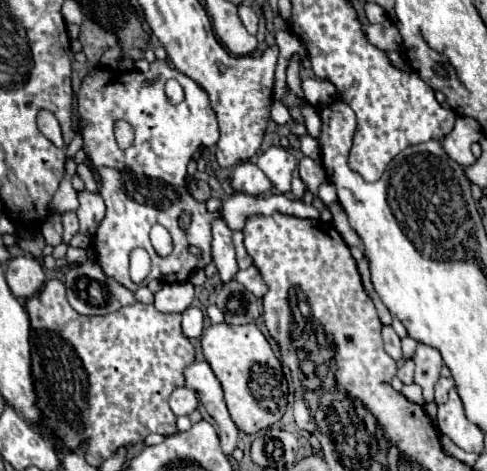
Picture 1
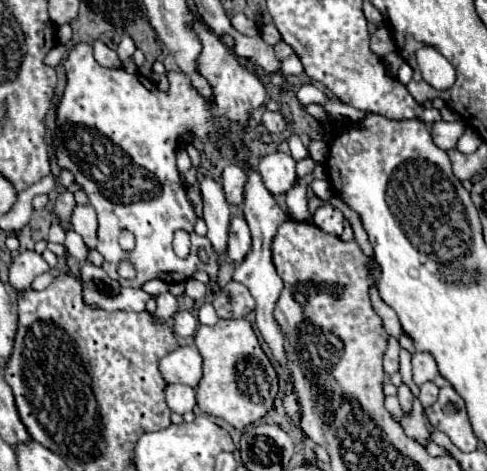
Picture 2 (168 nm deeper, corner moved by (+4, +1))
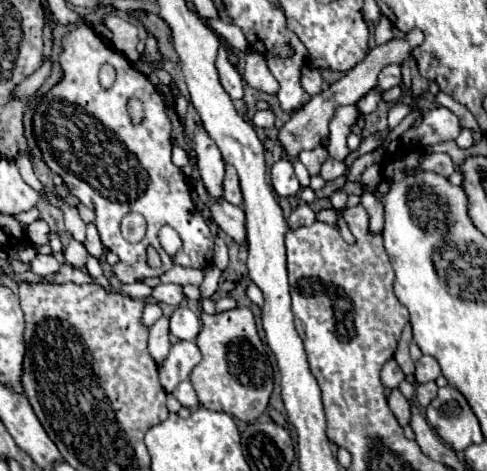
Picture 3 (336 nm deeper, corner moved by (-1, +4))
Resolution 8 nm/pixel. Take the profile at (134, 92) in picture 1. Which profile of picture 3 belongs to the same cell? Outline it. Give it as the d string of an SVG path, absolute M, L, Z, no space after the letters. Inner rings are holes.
M86 23L78 25L74 31L70 31L62 39L62 49L64 51L60 53L60 65L64 71L64 79L46 93L44 101L40 101L36 115L34 115L34 135L36 135L36 141L40 145L46 165L64 179L64 183L70 187L70 191L84 205L94 209L96 227L98 227L102 245L120 257L120 261L116 265L112 265L114 275L122 283L138 283L138 281L144 281L146 277L162 275L168 269L172 269L174 265L194 267L194 269L208 267L212 263L214 235L210 233L204 217L194 207L194 201L190 197L190 189L186 185L186 177L184 177L182 169L172 163L172 123L170 123L170 117L166 115L166 105L164 105L164 99L162 99L160 91L156 89L156 85L144 73L132 69L130 63L120 53L116 53L106 41L102 41L94 33L94 29L88 27ZM104 63L110 63L116 69L116 81L110 89L104 89L98 81L98 73ZM130 97L140 99L140 103L144 107L144 117L138 125L132 123L132 117L128 113ZM130 211L140 213L148 223L146 237L140 243L128 243L120 235L120 221ZM164 225L170 225L182 239L182 247L174 257L170 257L160 247L160 241L158 241L158 231ZM146 245L152 245L160 253L162 267L152 269L146 263Z

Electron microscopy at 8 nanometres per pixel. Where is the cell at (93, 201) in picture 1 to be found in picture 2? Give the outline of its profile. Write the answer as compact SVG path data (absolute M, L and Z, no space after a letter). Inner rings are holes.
M75 206L71 226L85 240L87 248L95 248L95 244L97 244L97 216L91 206Z

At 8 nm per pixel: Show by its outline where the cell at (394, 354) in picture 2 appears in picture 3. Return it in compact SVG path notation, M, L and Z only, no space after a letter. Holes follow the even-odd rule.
M392 357L392 359L386 361L386 365L384 365L384 369L382 369L382 383L384 383L388 389L392 389L392 387L398 387L400 381L404 381L404 373L402 373L400 365L396 363L396 359Z

